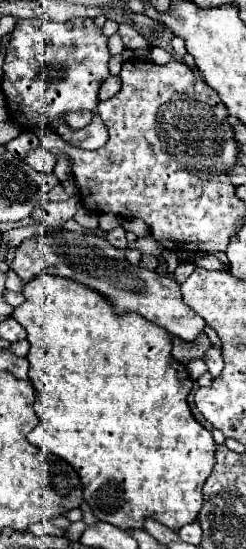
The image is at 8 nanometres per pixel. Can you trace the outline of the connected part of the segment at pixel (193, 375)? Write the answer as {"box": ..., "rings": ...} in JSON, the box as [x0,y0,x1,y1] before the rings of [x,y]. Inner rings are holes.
{"box":[186,359,207,381],"rings":[[[193,359],[188,363],[186,369],[190,375],[190,378],[193,381],[196,381],[196,379],[199,379],[200,377],[200,373],[207,371],[207,364],[204,359]],[[196,361],[198,361],[198,363],[196,363]]]}

